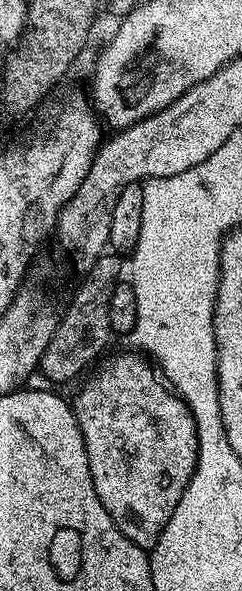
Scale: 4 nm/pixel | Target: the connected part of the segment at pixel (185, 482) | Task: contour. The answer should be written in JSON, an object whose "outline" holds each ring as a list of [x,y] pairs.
{"outline":[[[131,350],[126,351],[121,353],[120,356],[113,357],[92,378],[91,385],[84,392],[76,394],[75,400],[73,399],[73,407],[77,422],[81,426],[81,434],[85,438],[85,450],[89,458],[89,472],[93,478],[93,486],[97,490],[97,498],[101,498],[101,506],[105,506],[105,510],[109,510],[109,518],[113,518],[113,522],[119,527],[121,534],[125,534],[125,538],[132,540],[139,548],[150,550],[155,547],[155,543],[161,538],[169,518],[173,518],[173,514],[177,510],[177,502],[181,502],[181,494],[185,494],[185,486],[189,486],[189,482],[195,473],[197,458],[199,457],[197,426],[193,414],[187,409],[187,403],[164,383],[160,373],[153,367],[152,361],[146,355],[136,354]]]}

